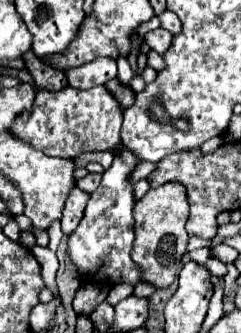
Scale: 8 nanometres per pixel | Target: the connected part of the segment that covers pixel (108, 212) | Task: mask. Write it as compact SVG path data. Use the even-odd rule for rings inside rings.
M120 147L114 155L114 163L110 169L104 171L102 183L90 195L88 207L76 231L68 237L68 255L76 267L76 277L86 283L128 283L138 285L142 281L142 271L132 261L132 247L134 247L134 181L132 173L138 167L140 159L128 151L128 147Z

